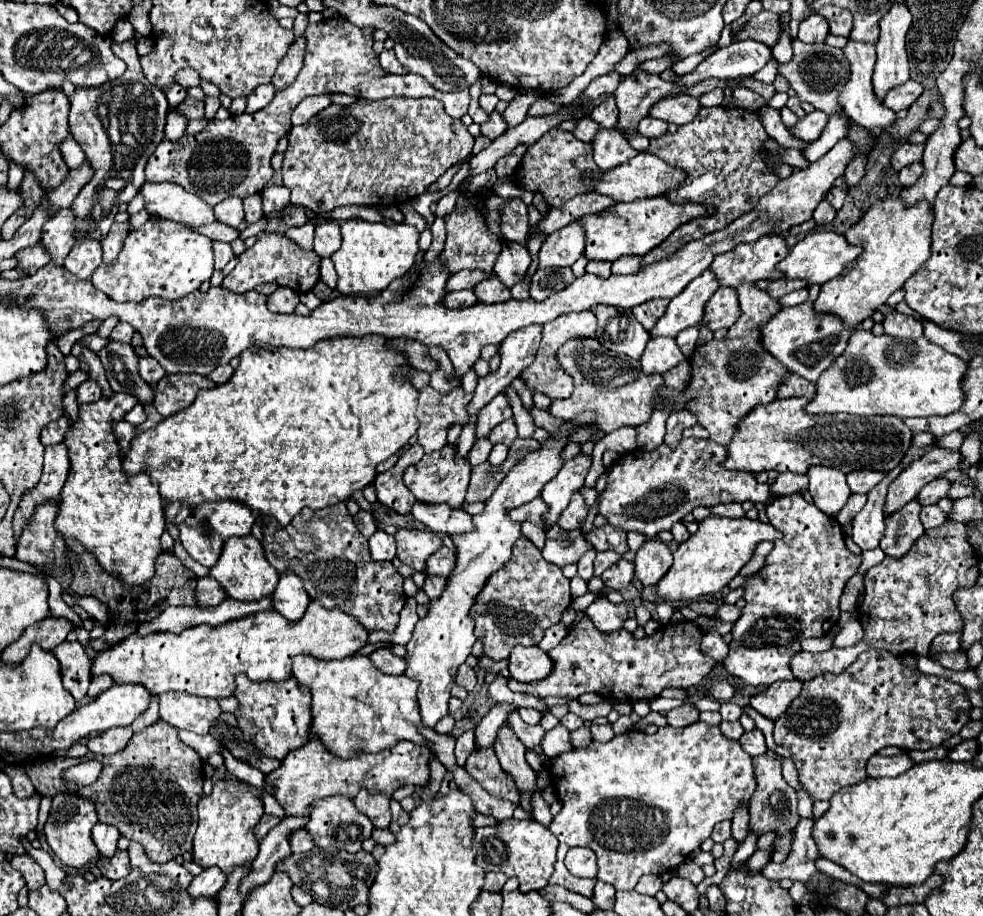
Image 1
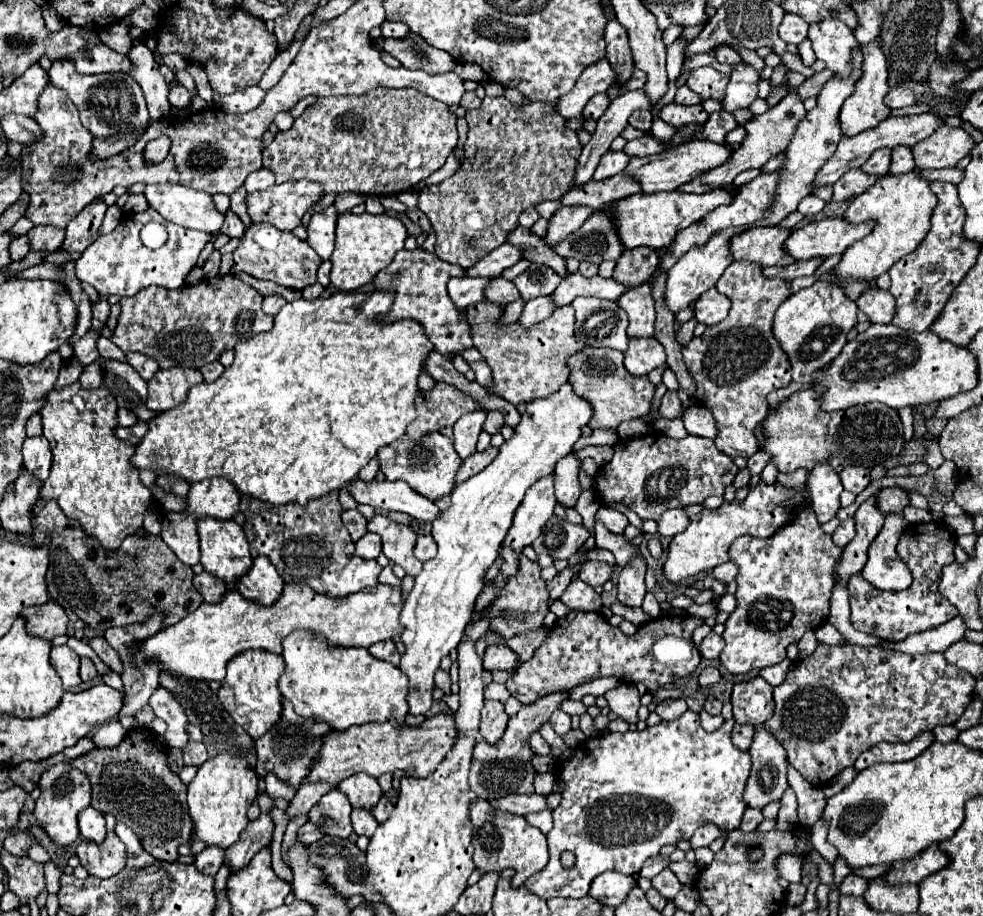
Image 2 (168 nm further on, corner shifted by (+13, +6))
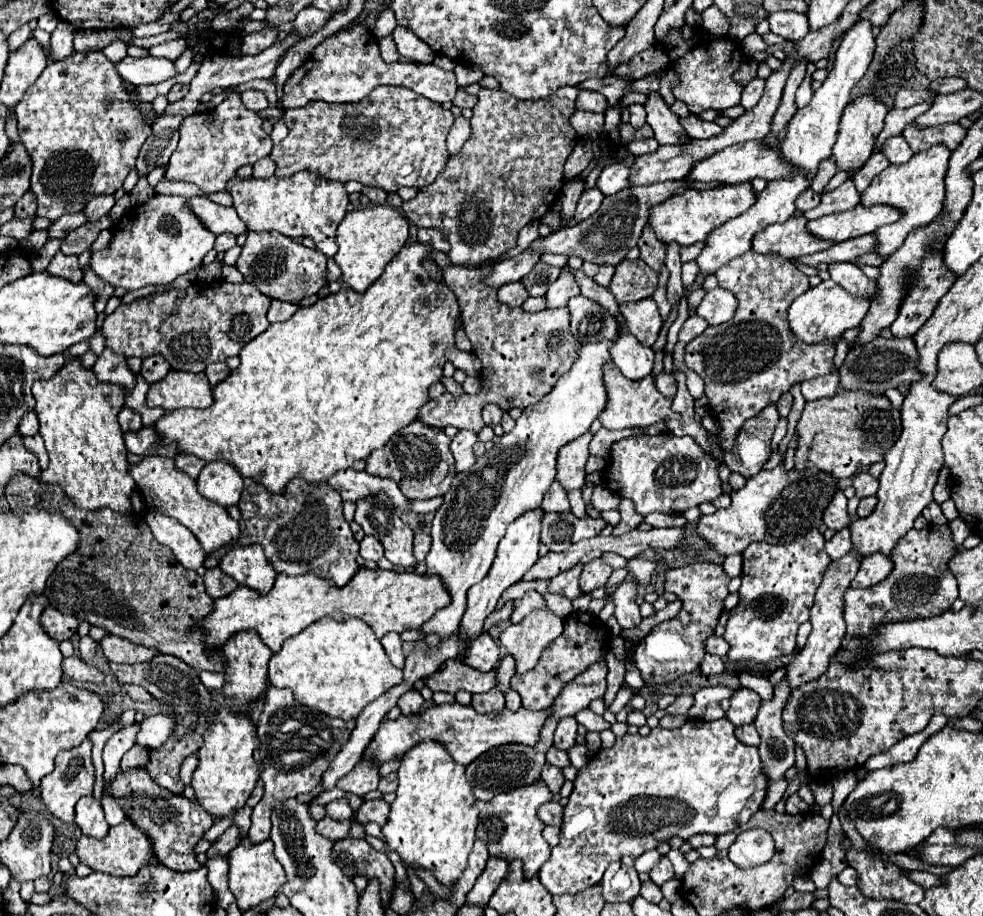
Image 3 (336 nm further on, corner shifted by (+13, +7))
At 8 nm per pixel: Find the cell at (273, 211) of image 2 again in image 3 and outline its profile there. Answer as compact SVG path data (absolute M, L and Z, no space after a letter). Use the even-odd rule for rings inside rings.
M302 170L288 178L274 176L268 180L234 176L228 182L226 190L232 194L234 208L238 216L246 222L248 230L276 230L290 238L310 236L322 254L326 254L328 258L336 254L336 228L342 222L350 202L342 182L332 182L314 172Z

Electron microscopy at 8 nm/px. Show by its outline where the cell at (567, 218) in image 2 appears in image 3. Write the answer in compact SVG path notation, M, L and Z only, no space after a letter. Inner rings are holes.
M590 188L590 190L586 190L586 192L582 194L578 206L576 206L574 220L576 220L576 222L582 222L582 220L590 218L590 216L598 210L598 206L600 206L602 200L604 200L604 194L602 194L598 188Z

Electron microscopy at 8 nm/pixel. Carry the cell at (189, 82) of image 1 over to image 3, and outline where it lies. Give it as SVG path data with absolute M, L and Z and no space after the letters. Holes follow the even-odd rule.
M178 38L178 40L172 40L172 42L166 42L166 44L160 44L160 46L152 46L150 48L150 54L152 56L158 56L158 58L168 58L168 60L176 60L182 56L182 52L188 48L186 40L184 38Z

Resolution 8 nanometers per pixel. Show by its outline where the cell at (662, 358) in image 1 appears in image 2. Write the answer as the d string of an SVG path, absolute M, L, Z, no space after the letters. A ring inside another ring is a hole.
M630 339L628 349L624 351L624 367L628 373L640 377L648 375L652 369L666 363L664 347L658 339Z

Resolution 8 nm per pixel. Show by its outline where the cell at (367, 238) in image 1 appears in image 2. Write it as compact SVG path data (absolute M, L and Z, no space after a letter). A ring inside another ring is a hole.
M342 213L336 223L336 249L330 257L332 261L332 273L330 281L342 291L354 291L374 279L378 271L382 271L392 257L404 247L406 241L406 227L400 219L390 217L386 213L382 215L354 215L354 213Z

